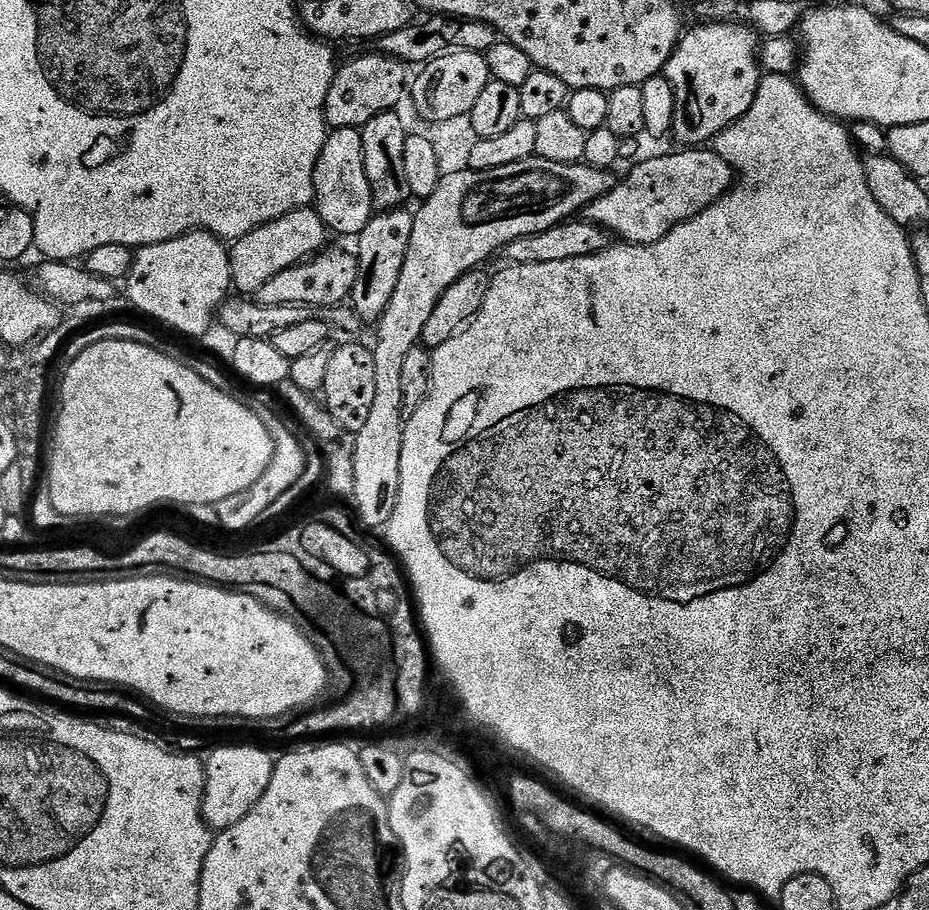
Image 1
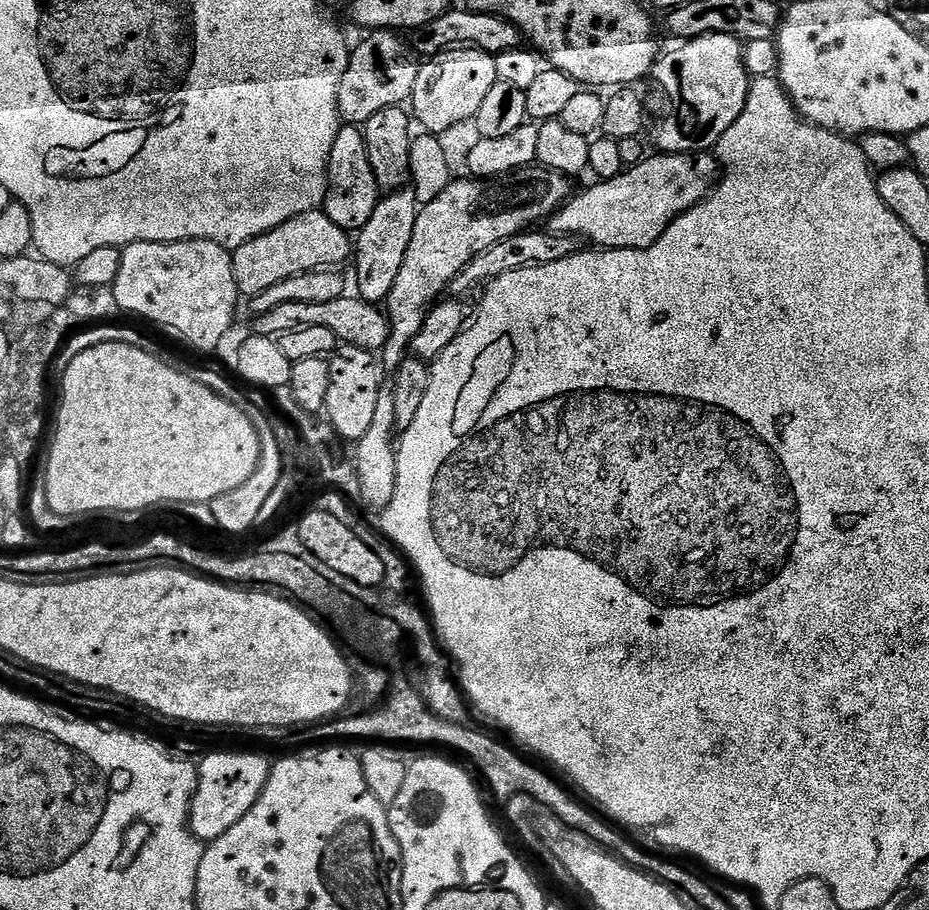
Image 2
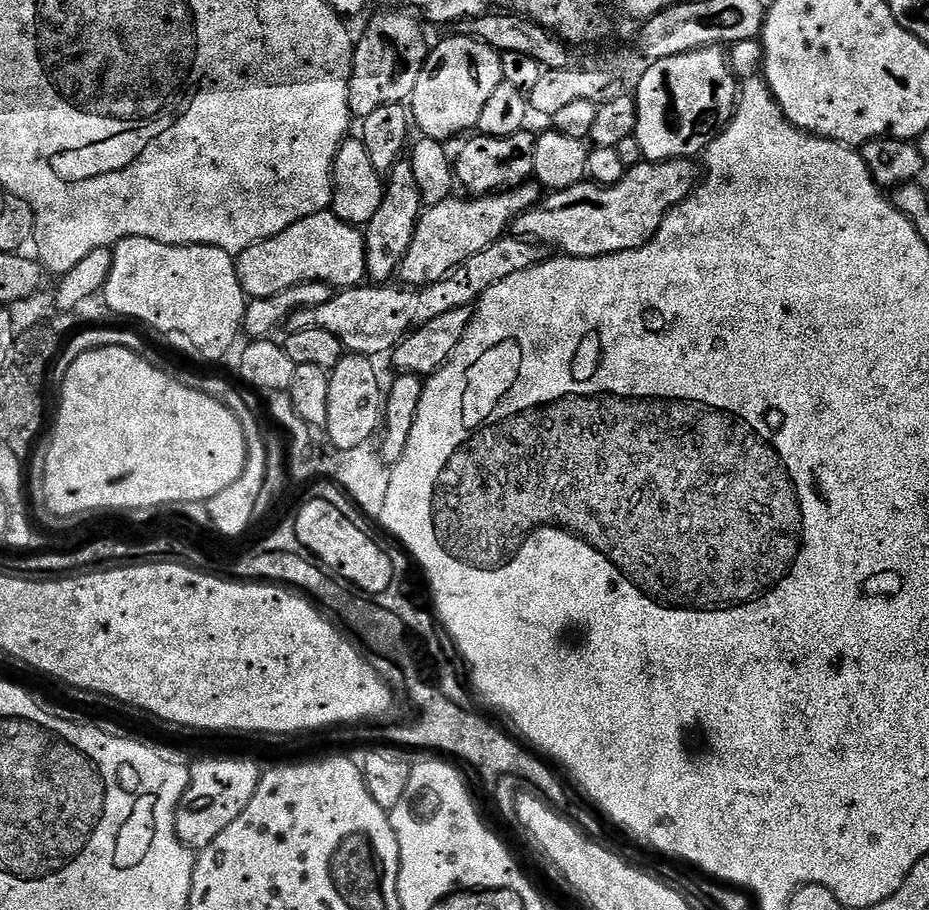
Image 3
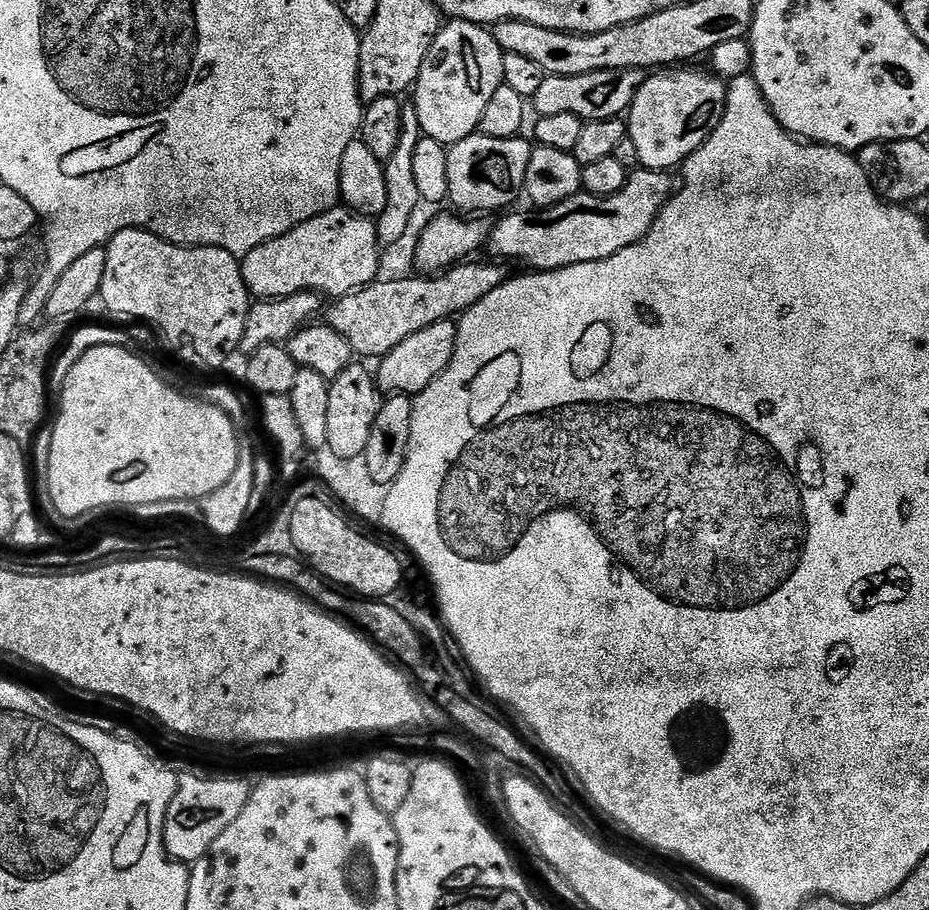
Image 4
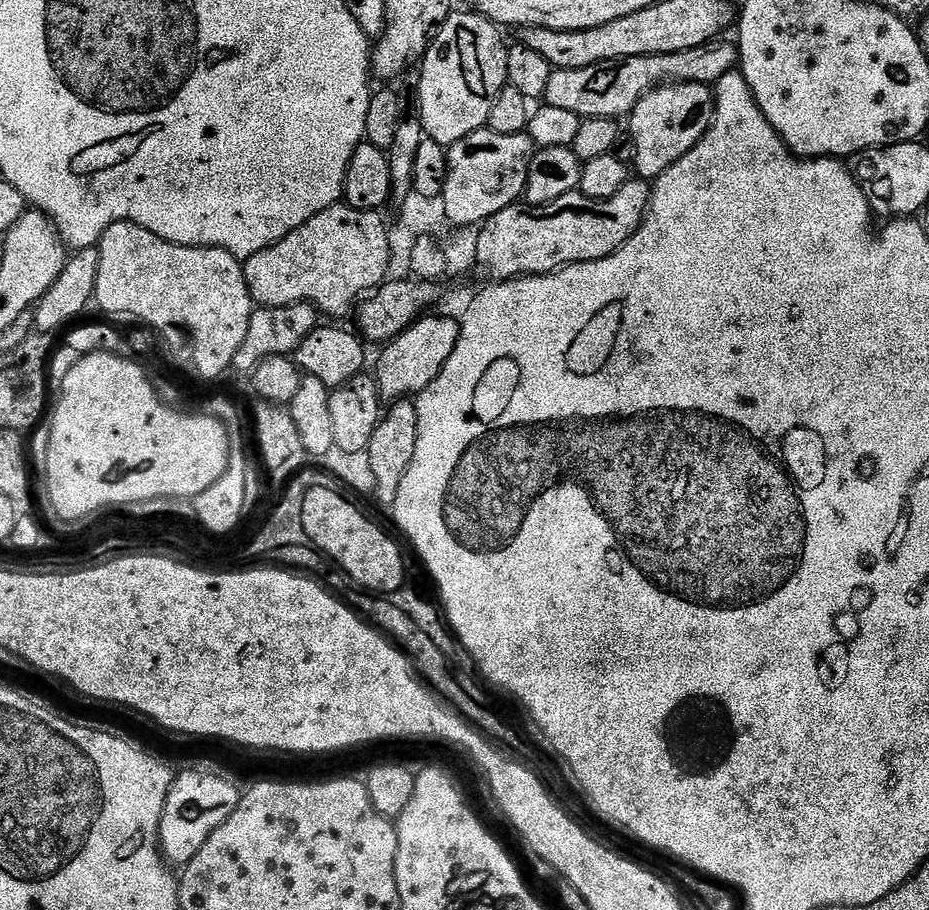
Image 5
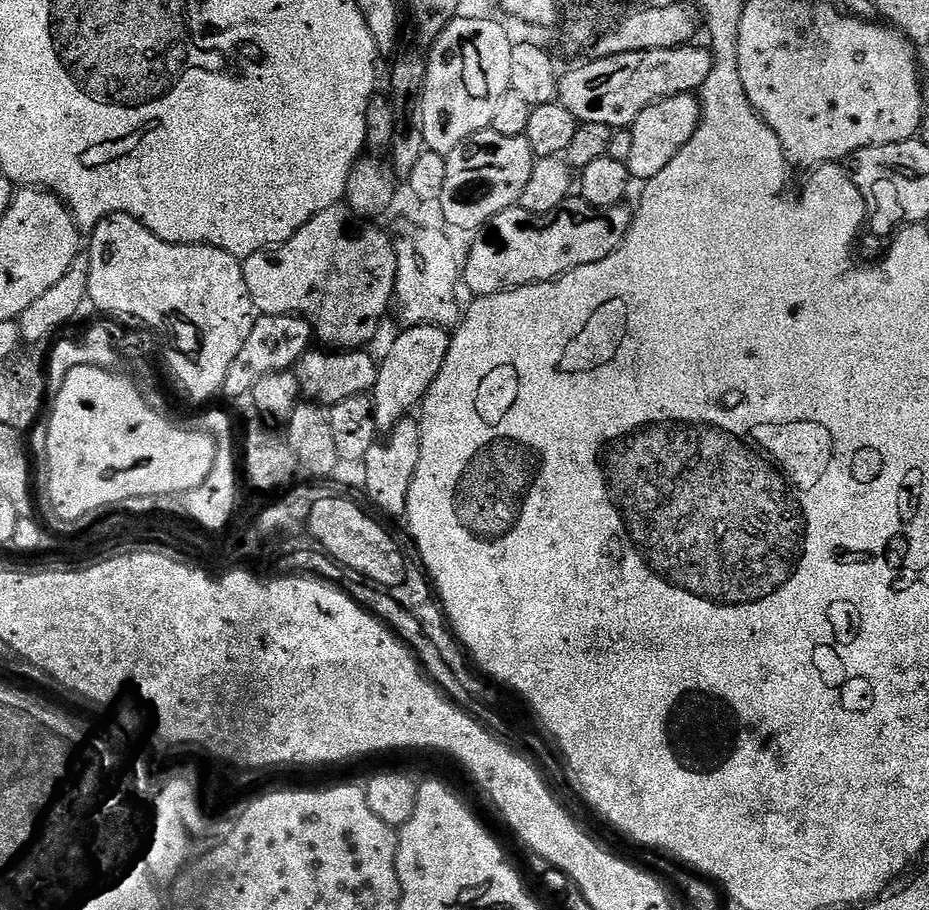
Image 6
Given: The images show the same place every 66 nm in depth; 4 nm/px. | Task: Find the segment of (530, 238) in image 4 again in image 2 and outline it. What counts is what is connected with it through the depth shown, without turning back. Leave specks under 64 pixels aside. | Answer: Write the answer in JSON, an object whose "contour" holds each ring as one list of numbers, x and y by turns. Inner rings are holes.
{"contour":[[670,152,655,155,649,155,639,164,625,167,619,176,593,183,593,188,588,188,585,192,577,191,568,203,551,217,551,231,561,232,564,236,574,236,581,241,589,240,592,243,589,245,600,250,648,248,654,242,658,242,658,238,662,238,662,234,682,213,698,206,709,192,715,189,722,175,722,169,720,161,708,152]]}

